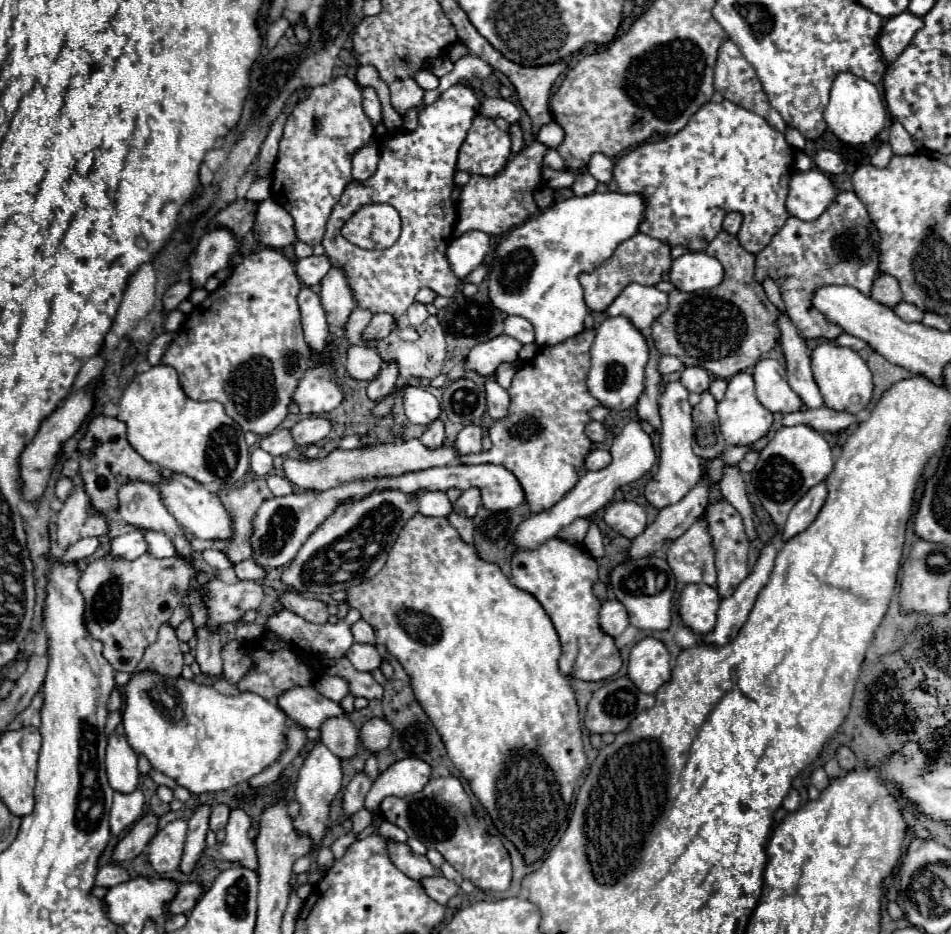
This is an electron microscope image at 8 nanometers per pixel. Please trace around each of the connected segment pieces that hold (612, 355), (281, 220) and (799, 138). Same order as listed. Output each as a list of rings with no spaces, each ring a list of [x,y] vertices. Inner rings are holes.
[[[609,317],[597,329],[591,345],[591,369],[587,375],[589,393],[611,411],[625,411],[633,407],[643,393],[643,367],[649,359],[649,347],[641,331],[637,331],[625,317]]]
[[[273,199],[259,201],[257,211],[255,211],[253,235],[263,245],[283,249],[283,247],[287,247],[287,245],[291,245],[295,241],[293,219]]]
[[[787,127],[787,133],[785,133],[785,139],[787,139],[787,143],[791,145],[791,147],[795,147],[795,149],[799,149],[799,151],[803,151],[806,145],[806,139],[803,139],[803,135],[797,131],[797,129],[793,129],[793,127]]]

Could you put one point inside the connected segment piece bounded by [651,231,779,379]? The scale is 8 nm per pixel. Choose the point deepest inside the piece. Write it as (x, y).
(725, 330)

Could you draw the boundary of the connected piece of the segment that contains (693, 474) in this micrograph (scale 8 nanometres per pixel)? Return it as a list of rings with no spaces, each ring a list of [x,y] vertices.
[[[677,381],[677,383],[667,383],[667,387],[663,389],[661,399],[659,399],[659,411],[661,411],[661,419],[663,419],[661,443],[659,443],[659,447],[661,447],[659,469],[651,477],[651,481],[645,485],[645,499],[655,509],[665,509],[667,505],[681,501],[691,491],[691,487],[695,487],[701,481],[701,469],[699,469],[701,459],[691,449],[693,423],[691,423],[691,405],[689,405],[687,397],[689,397],[687,389],[683,389],[683,385]]]

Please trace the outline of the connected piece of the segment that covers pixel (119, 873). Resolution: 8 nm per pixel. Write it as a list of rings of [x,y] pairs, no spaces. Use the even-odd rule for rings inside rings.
[[[109,863],[105,867],[99,869],[97,873],[97,879],[95,879],[95,885],[101,885],[101,887],[115,887],[123,881],[129,881],[129,873],[117,865],[117,863]]]

